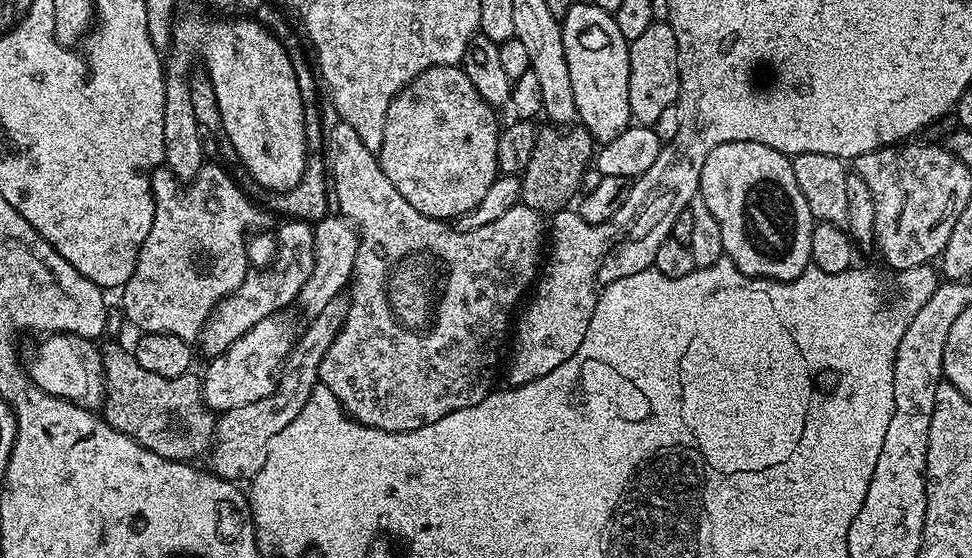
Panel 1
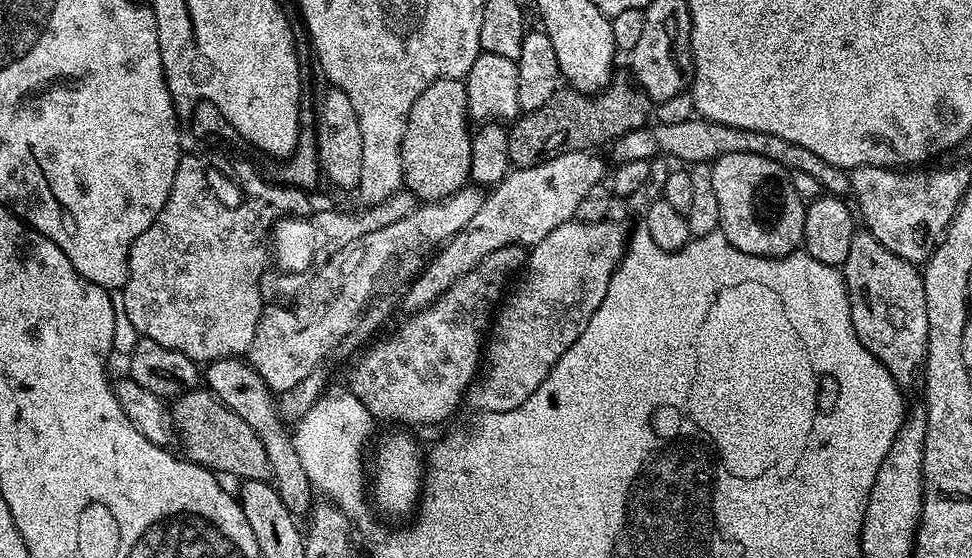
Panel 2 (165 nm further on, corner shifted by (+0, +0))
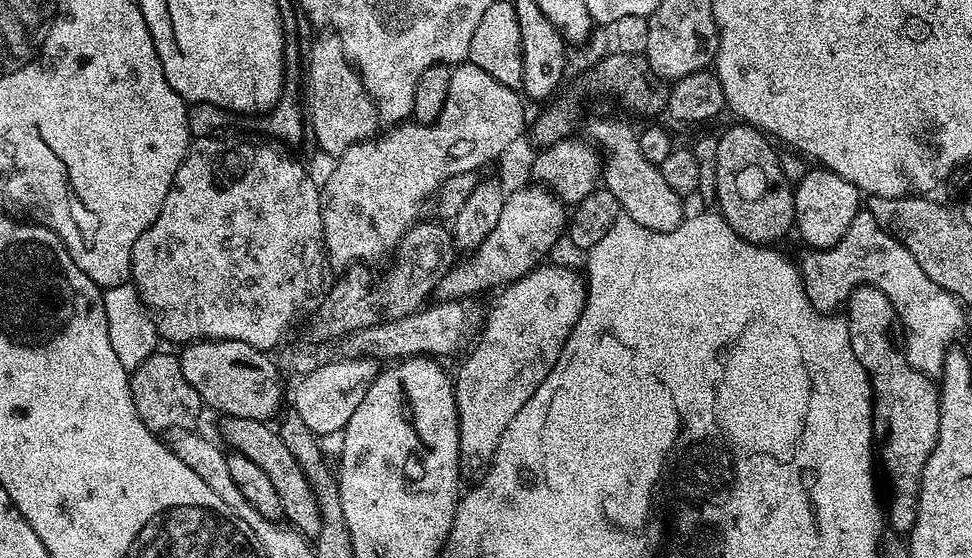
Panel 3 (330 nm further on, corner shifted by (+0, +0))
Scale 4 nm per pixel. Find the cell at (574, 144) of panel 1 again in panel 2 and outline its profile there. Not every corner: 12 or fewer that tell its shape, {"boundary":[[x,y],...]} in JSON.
{"boundary":[[631,79],[592,95],[557,88],[508,128],[529,168],[645,127],[653,101]]}

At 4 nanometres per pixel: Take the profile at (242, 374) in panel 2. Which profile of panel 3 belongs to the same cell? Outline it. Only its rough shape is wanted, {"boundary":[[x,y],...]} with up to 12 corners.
{"boundary":[[194,340],[178,355],[200,401],[223,416],[279,415],[269,353]]}

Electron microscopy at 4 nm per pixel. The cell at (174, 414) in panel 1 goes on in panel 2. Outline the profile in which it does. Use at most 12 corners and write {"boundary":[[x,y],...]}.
{"boundary":[[212,392],[170,409],[183,455],[220,474],[271,473],[258,434]]}

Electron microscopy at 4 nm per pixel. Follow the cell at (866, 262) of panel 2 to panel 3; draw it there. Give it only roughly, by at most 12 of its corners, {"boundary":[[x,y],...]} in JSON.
{"boundary":[[848,296],[850,346],[872,382],[886,524],[916,521],[940,390],[908,364],[896,311]]}

